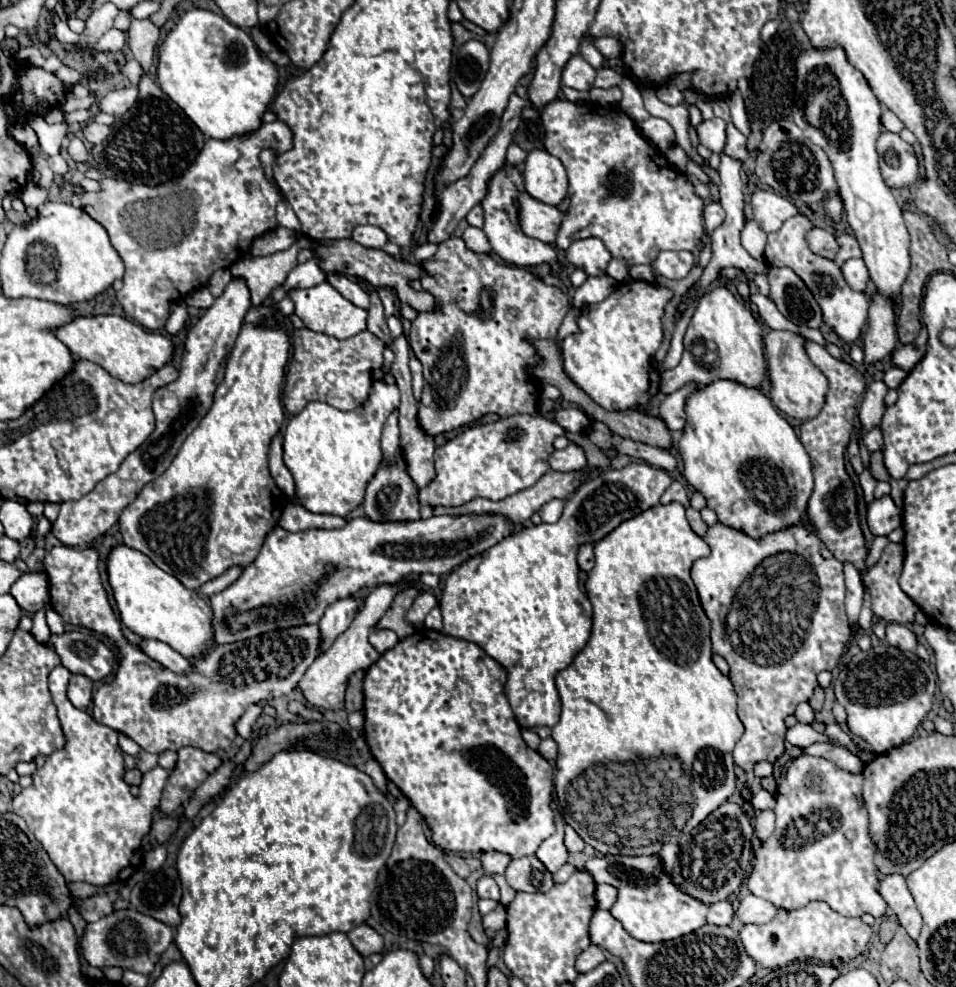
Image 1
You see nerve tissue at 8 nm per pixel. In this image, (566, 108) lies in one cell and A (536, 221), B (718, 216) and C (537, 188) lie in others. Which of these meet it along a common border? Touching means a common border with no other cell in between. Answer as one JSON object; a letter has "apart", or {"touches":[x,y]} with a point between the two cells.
{"A":{"touches":[557,229]},"B":{"touches":[703,218]},"C":{"touches":[563,166]}}

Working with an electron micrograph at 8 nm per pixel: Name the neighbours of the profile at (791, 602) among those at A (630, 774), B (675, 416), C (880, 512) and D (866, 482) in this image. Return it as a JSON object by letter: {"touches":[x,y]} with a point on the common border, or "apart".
{"A":{"touches":[698,594]},"B":"apart","C":"apart","D":"apart"}

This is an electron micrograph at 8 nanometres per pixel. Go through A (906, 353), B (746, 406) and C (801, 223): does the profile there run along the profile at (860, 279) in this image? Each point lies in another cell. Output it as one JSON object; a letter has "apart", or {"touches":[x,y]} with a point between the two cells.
{"A":"apart","B":"apart","C":{"touches":[847,282]}}

